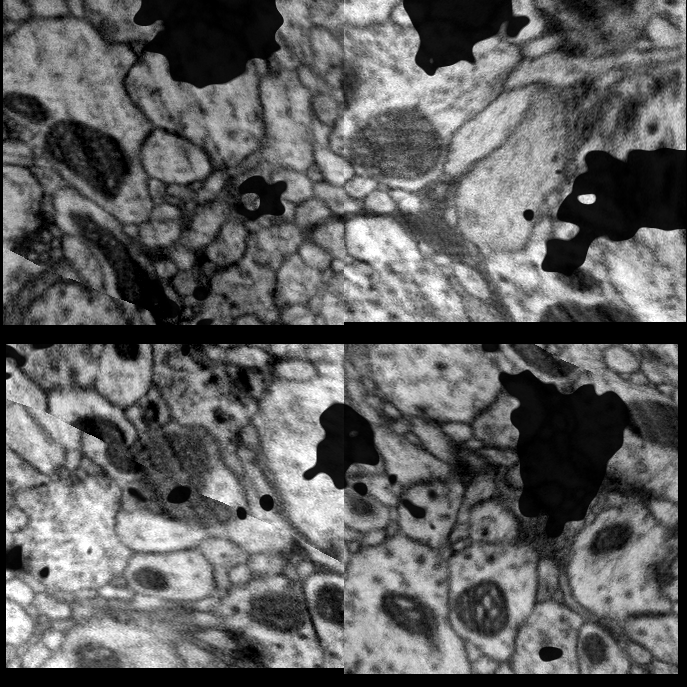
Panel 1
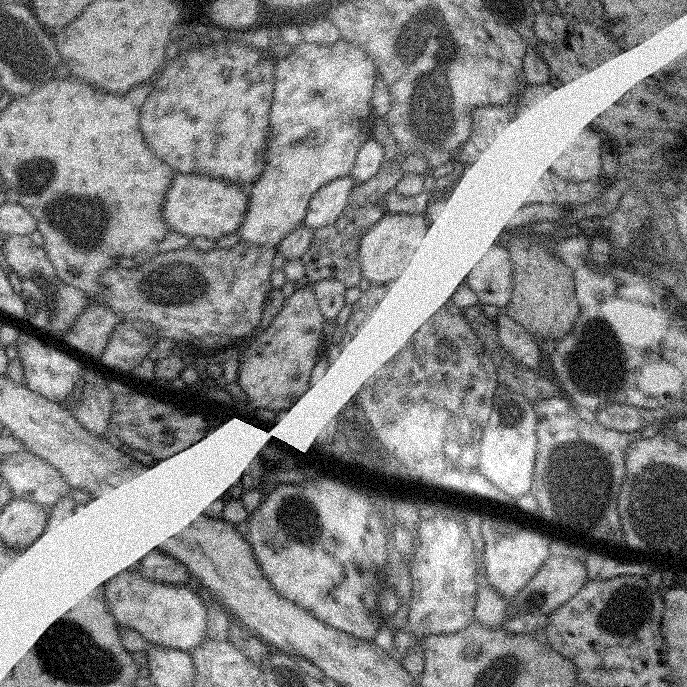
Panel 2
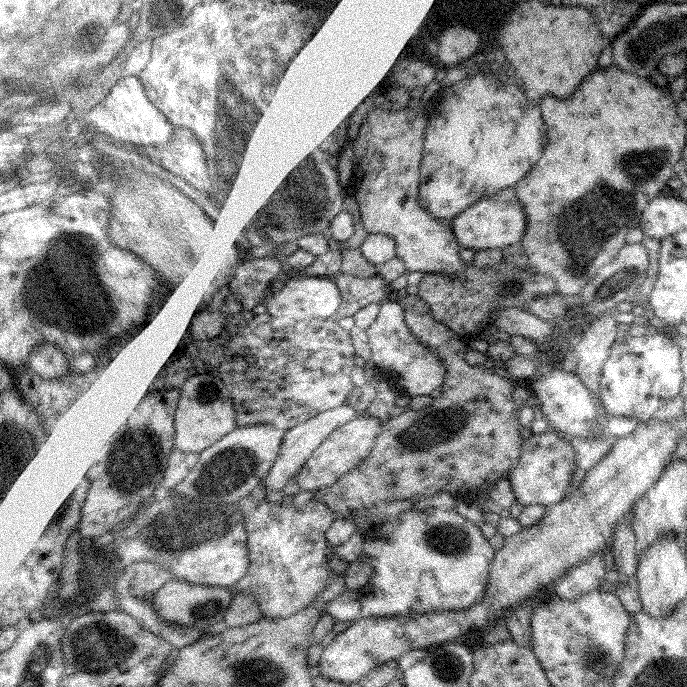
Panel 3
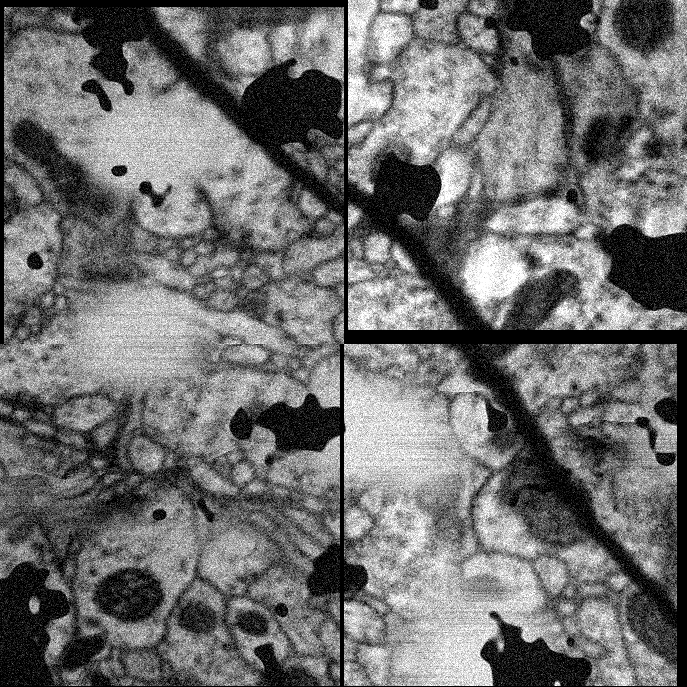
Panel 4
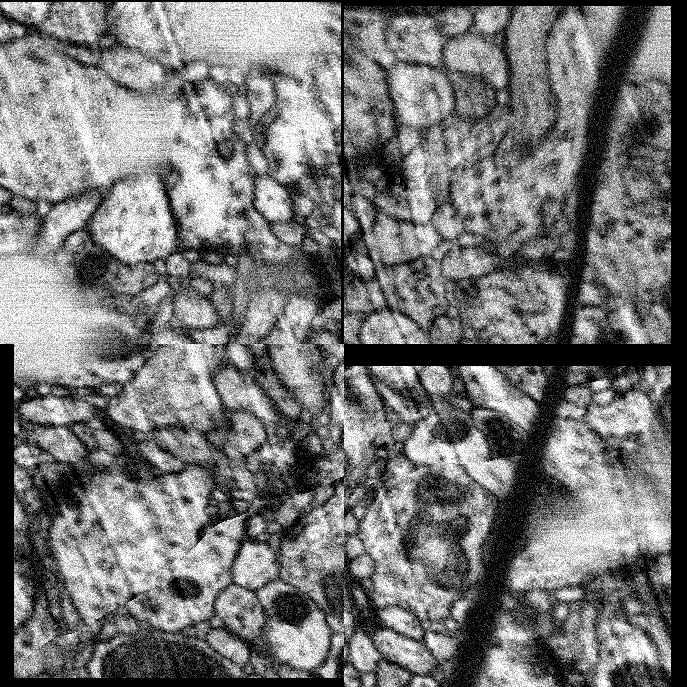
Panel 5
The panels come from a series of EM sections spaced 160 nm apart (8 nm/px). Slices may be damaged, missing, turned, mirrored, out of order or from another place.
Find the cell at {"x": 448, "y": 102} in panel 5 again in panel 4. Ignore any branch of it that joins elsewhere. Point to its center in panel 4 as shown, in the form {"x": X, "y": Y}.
{"x": 387, "y": 35}

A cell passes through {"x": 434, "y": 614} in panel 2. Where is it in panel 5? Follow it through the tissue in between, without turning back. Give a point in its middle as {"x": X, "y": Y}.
{"x": 421, "y": 527}

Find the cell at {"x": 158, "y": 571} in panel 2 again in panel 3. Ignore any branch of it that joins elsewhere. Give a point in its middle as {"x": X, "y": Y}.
{"x": 586, "y": 578}

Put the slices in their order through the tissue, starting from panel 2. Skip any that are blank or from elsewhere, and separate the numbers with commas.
2, 3, 1, 4, 5

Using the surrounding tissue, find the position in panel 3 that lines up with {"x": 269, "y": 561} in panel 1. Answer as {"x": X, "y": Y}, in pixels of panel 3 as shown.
{"x": 104, "y": 604}

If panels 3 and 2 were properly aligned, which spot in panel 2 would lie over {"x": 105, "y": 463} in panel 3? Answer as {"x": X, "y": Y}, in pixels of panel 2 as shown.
{"x": 608, "y": 478}

